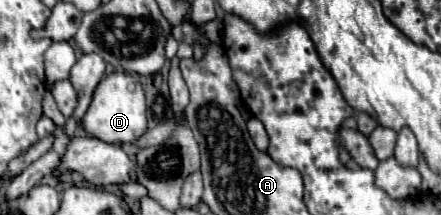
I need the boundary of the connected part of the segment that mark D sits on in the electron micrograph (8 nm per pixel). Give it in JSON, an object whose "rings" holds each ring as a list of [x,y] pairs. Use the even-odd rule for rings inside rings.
{"rings":[[[122,71],[104,77],[94,91],[94,99],[82,119],[82,127],[88,135],[98,137],[100,141],[106,143],[114,143],[114,145],[136,143],[148,129],[146,99],[144,99],[142,85],[136,81],[136,77]]]}

